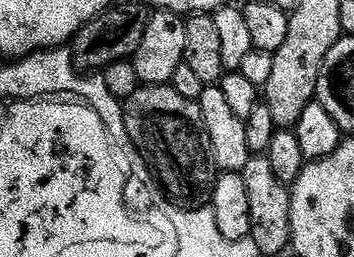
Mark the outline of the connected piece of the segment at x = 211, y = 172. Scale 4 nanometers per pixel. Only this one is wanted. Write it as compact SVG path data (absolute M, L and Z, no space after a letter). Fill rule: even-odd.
M170 84L139 86L136 94L124 101L124 122L125 135L130 136L135 150L162 183L161 191L175 205L188 209L207 207L220 173L198 101L184 98Z

